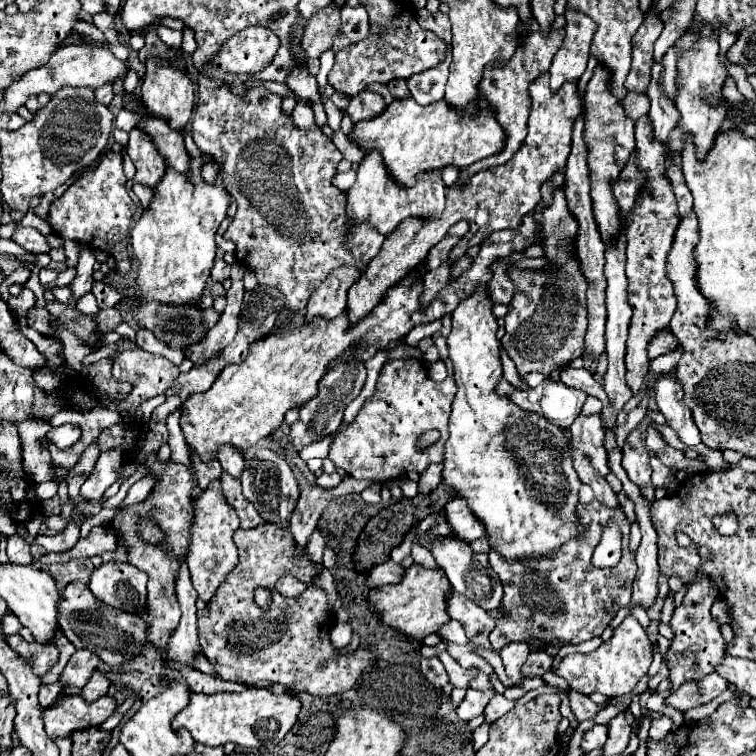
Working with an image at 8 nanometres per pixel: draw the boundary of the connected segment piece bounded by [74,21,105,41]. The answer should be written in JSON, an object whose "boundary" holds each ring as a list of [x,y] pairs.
{"boundary":[[[78,21],[74,26],[74,29],[80,33],[90,35],[93,39],[105,41],[104,34],[92,22],[87,23],[84,21]]]}

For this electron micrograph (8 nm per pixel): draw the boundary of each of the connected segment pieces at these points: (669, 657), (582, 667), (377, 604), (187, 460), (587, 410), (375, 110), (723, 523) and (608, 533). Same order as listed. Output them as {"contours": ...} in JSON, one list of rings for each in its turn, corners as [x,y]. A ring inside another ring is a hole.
{"contours":[[[[700,577],[694,583],[688,585],[688,591],[684,595],[684,601],[680,607],[674,609],[670,619],[670,629],[674,631],[674,639],[670,643],[670,649],[666,651],[666,667],[670,671],[670,689],[678,689],[682,683],[704,679],[706,675],[714,673],[718,663],[722,663],[726,655],[726,641],[720,633],[718,621],[712,617],[710,607],[714,599],[718,597],[718,587],[708,577]]],[[[626,617],[616,627],[614,635],[592,653],[574,653],[564,657],[556,669],[556,675],[564,677],[570,683],[570,687],[578,693],[584,695],[602,693],[606,697],[618,697],[632,693],[640,677],[646,675],[650,663],[652,663],[652,643],[648,641],[644,627],[634,617]]],[[[412,565],[410,569],[406,569],[398,585],[370,589],[366,595],[366,601],[368,601],[368,609],[372,613],[378,613],[382,625],[422,641],[426,635],[436,633],[444,623],[450,621],[446,613],[446,603],[444,603],[446,591],[450,591],[450,583],[444,571],[430,571],[420,565]]],[[[180,411],[172,413],[168,419],[166,419],[166,425],[168,425],[168,431],[170,431],[170,449],[172,449],[172,461],[176,463],[184,463],[184,465],[192,465],[192,451],[190,447],[186,445],[184,441],[184,435],[180,431]]],[[[588,396],[582,407],[581,412],[585,416],[588,416],[591,414],[599,414],[602,407],[603,405],[599,399],[592,397],[592,396]]],[[[362,91],[360,95],[352,97],[350,105],[346,107],[346,113],[352,117],[352,121],[364,121],[380,115],[386,109],[386,101],[382,95],[372,93],[372,91]]],[[[734,515],[714,517],[714,525],[716,525],[716,529],[718,529],[720,533],[724,533],[724,535],[732,535],[732,533],[736,533],[736,529],[738,529],[738,521],[736,521]]],[[[612,521],[604,533],[600,543],[594,547],[594,555],[592,555],[592,563],[596,567],[614,567],[620,557],[622,557],[622,547],[620,547],[620,527]]]]}

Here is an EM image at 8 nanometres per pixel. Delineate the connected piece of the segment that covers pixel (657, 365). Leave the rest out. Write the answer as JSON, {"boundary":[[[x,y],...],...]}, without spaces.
{"boundary":[[[679,346],[674,352],[659,356],[650,361],[649,370],[655,374],[661,374],[673,370],[683,354],[683,348]]]}

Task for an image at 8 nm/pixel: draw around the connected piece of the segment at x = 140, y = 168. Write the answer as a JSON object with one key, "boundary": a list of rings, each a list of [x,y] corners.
{"boundary":[[[132,129],[130,141],[126,145],[126,153],[130,155],[132,163],[136,165],[134,181],[154,189],[162,181],[162,175],[166,171],[166,163],[162,163],[160,155],[156,153],[152,139],[144,131]]]}

